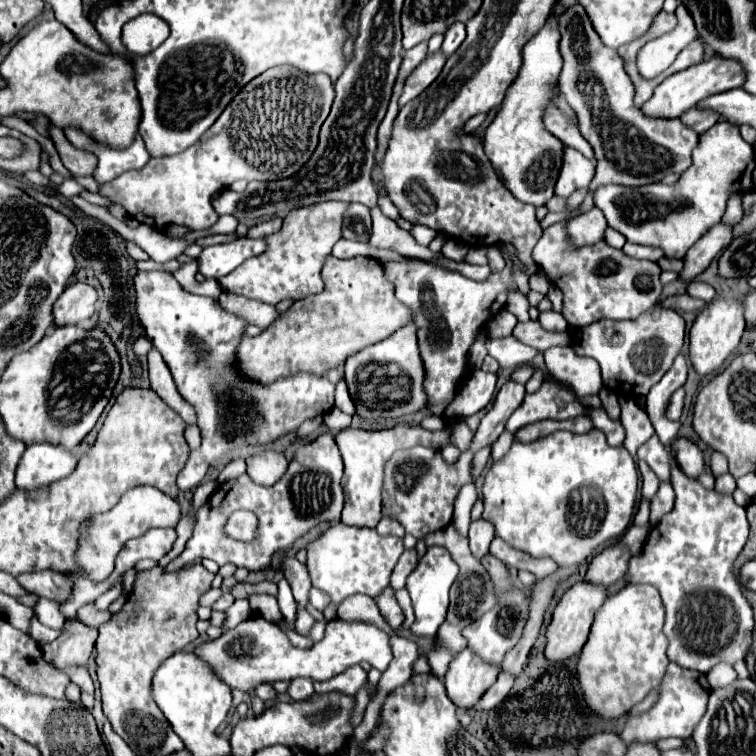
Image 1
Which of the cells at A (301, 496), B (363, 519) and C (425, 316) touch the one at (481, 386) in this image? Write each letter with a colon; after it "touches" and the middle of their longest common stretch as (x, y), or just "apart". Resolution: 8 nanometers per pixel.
A: apart
B: touches (456, 415)
C: touches (455, 394)

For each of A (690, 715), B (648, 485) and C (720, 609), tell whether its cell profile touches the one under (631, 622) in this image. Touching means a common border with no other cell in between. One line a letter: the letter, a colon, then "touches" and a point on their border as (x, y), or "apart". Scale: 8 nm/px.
A: touches (663, 674)
B: apart
C: touches (664, 613)

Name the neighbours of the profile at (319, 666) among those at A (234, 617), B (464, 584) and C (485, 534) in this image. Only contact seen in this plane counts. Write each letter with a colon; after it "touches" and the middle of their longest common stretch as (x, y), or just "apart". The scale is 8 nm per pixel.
A: touches (238, 624)
B: apart
C: apart

